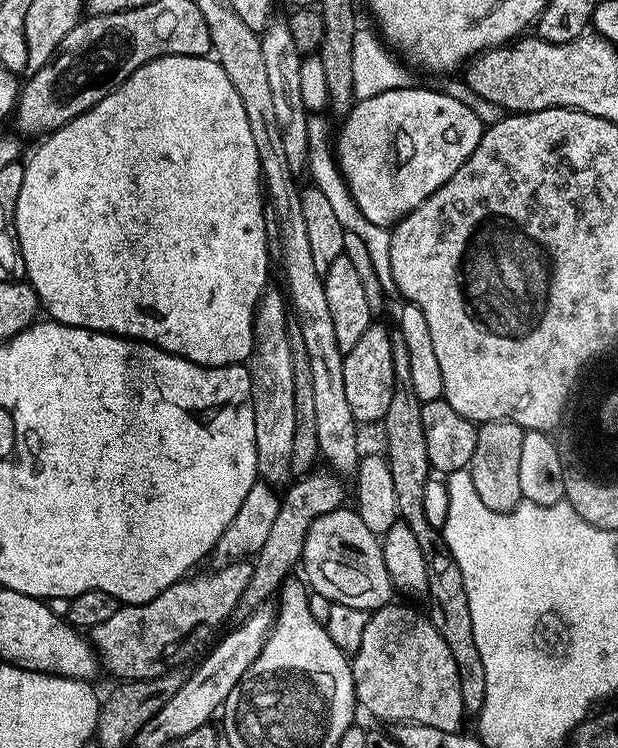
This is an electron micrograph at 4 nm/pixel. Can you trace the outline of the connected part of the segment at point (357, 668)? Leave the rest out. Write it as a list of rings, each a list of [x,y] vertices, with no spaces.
[[[390,602],[368,617],[359,650],[352,656],[352,677],[361,709],[390,721],[457,732],[466,719],[457,660],[431,619],[410,606]]]

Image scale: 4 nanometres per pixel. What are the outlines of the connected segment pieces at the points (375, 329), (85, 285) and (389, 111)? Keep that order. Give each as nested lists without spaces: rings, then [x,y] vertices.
[[[374,322],[358,340],[353,350],[345,353],[344,387],[350,409],[357,423],[383,421],[398,385],[394,374],[392,334]]]
[[[160,56],[139,68],[124,84],[102,98],[102,102],[51,133],[41,144],[44,145],[33,154],[32,161],[27,161],[24,170],[16,207],[16,237],[24,259],[24,276],[36,291],[43,311],[45,308],[55,323],[142,340],[204,368],[244,364],[253,349],[252,327],[257,304],[270,284],[268,236],[264,233],[266,196],[262,191],[258,146],[254,146],[254,134],[250,134],[246,106],[242,106],[242,98],[238,98],[238,90],[226,78],[226,70],[219,60],[208,56]]]
[[[411,86],[408,88],[396,88],[386,93],[380,93],[376,97],[366,98],[353,104],[350,114],[343,117],[340,128],[340,137],[336,140],[336,150],[334,149],[335,159],[338,161],[339,169],[343,173],[344,181],[352,192],[353,200],[361,210],[362,214],[376,223],[378,226],[391,229],[398,221],[400,221],[408,213],[413,212],[423,200],[428,200],[436,191],[449,180],[455,172],[463,166],[474,154],[474,150],[478,146],[478,142],[484,133],[485,124],[479,120],[478,114],[469,106],[463,105],[457,98],[448,97],[444,92],[433,90],[431,88],[418,88]]]

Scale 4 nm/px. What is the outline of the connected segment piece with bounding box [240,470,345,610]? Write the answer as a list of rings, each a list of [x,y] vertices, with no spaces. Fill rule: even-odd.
[[[313,470],[308,475],[299,477],[295,483],[296,485],[288,493],[283,493],[278,518],[274,518],[274,526],[270,526],[270,534],[267,536],[262,550],[257,552],[254,557],[250,586],[240,599],[241,609],[251,610],[262,606],[269,603],[274,594],[279,593],[281,584],[293,575],[292,567],[295,564],[297,567],[301,563],[306,534],[312,523],[318,518],[322,518],[322,514],[330,514],[335,508],[339,508],[345,503],[345,481],[331,470],[325,470],[325,472]]]

